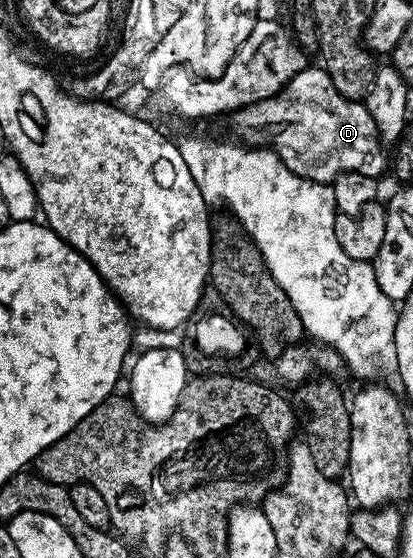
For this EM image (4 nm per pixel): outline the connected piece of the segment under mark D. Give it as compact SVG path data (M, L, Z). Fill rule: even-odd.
M307 68L301 70L299 74L292 79L273 98L265 98L256 104L248 104L243 110L237 111L233 115L234 130L243 143L249 144L255 148L265 144L273 149L275 154L280 156L280 160L292 172L296 172L301 178L307 178L313 182L333 183L337 171L343 174L349 170L360 172L364 176L372 176L376 179L383 177L382 173L388 170L388 154L384 149L384 143L378 136L378 129L368 112L365 101L351 100L340 96L324 68Z

